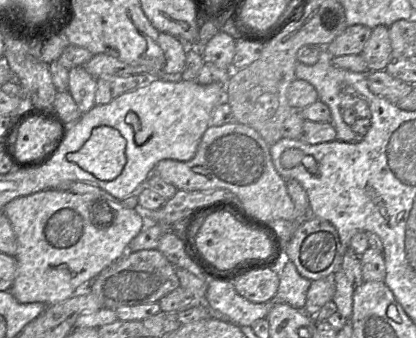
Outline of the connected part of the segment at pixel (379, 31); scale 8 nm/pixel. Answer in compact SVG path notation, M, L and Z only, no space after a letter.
M384 25L373 28L360 55L369 71L385 70L391 55L389 28Z

